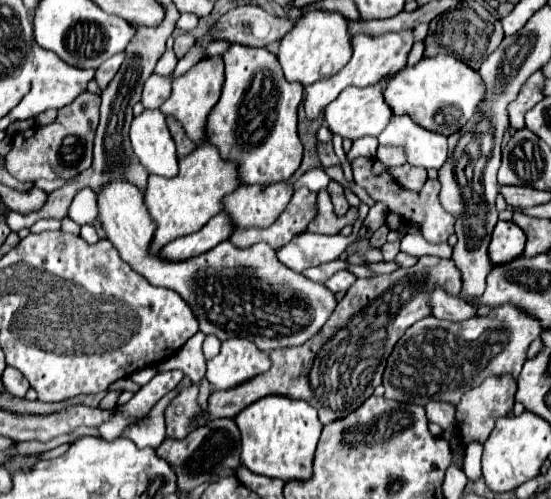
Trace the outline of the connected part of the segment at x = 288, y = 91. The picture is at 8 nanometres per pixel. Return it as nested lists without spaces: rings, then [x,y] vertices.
[[[232,44],[224,54],[224,64],[226,64],[226,74],[224,74],[224,84],[222,84],[222,96],[212,108],[204,136],[210,144],[214,144],[222,156],[222,160],[234,160],[238,164],[238,180],[240,184],[276,184],[276,182],[286,182],[300,166],[302,160],[302,142],[296,132],[296,112],[302,102],[302,86],[300,84],[290,84],[282,76],[282,68],[278,68],[278,60],[272,52],[266,48],[250,48],[250,46],[240,46]]]

